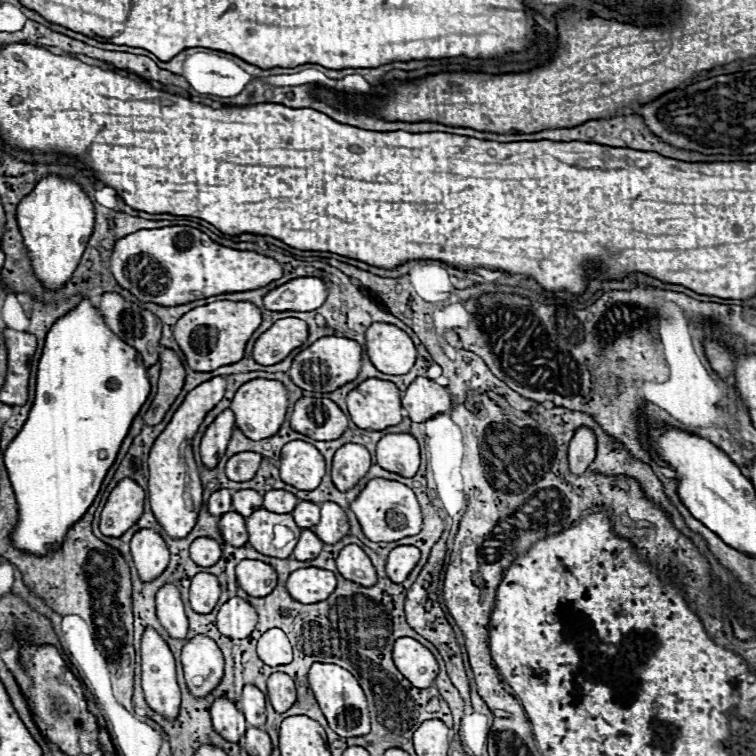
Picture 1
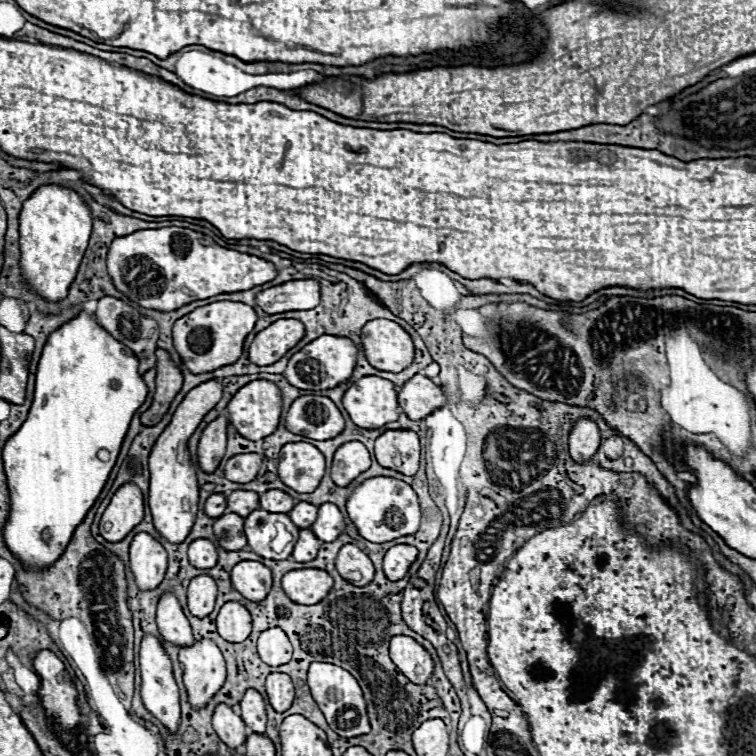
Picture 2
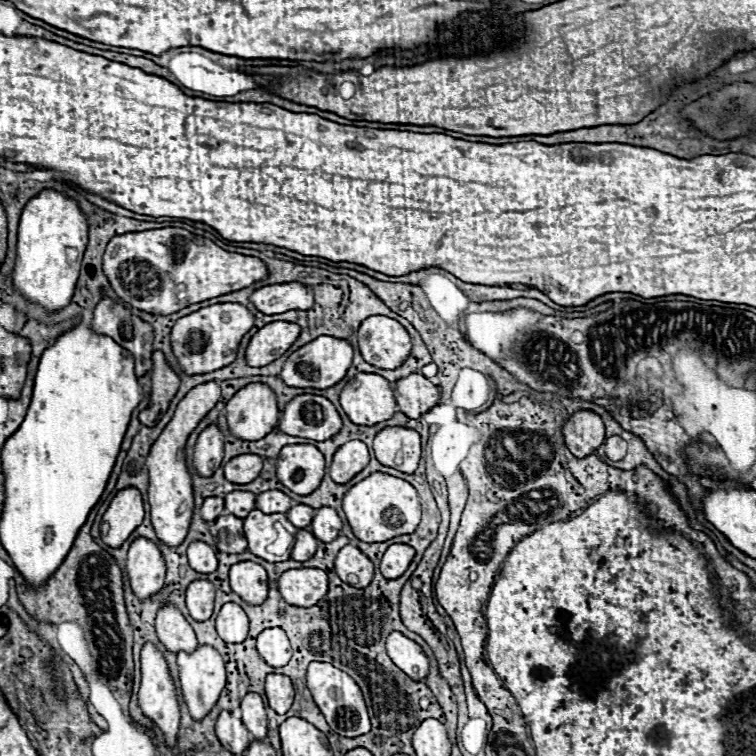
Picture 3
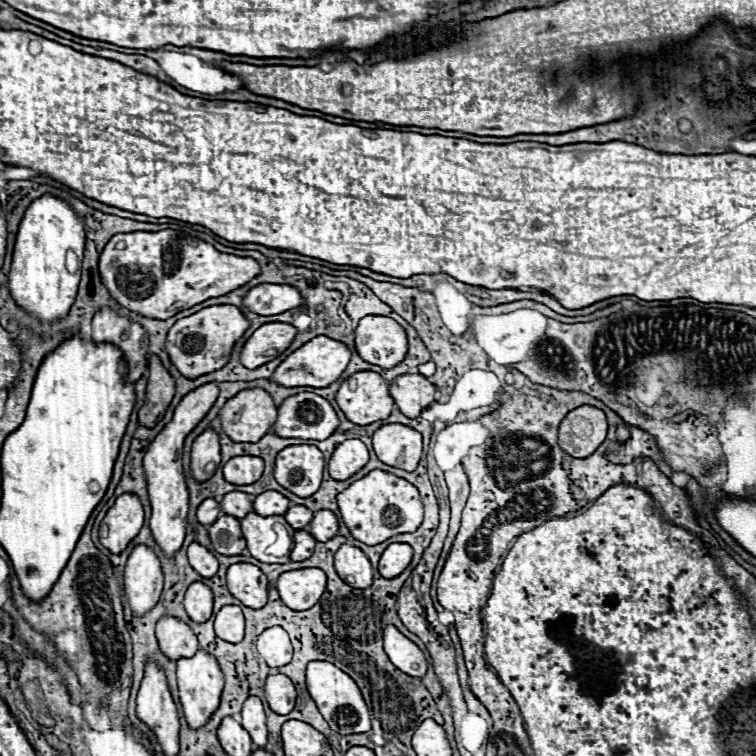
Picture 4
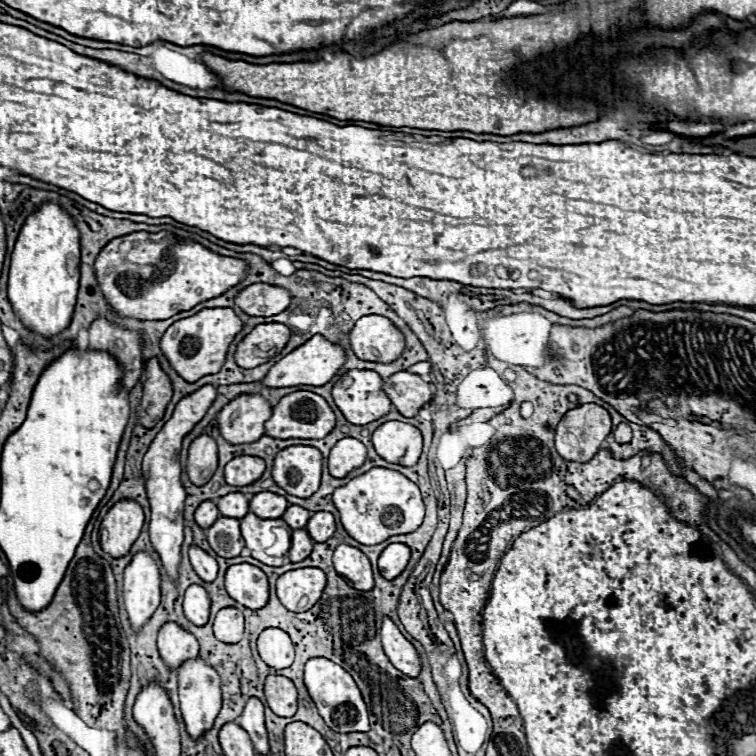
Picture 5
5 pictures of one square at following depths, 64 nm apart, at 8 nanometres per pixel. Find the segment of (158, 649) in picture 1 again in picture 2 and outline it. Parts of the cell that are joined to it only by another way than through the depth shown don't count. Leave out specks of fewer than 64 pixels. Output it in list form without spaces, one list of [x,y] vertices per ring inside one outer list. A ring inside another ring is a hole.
[[[144,636],[138,656],[140,656],[140,670],[142,670],[140,696],[144,702],[144,708],[152,716],[156,716],[164,724],[164,728],[168,728],[170,734],[176,734],[178,724],[180,724],[180,698],[178,698],[178,686],[172,676],[172,662],[166,650],[162,648],[162,644],[154,636]]]

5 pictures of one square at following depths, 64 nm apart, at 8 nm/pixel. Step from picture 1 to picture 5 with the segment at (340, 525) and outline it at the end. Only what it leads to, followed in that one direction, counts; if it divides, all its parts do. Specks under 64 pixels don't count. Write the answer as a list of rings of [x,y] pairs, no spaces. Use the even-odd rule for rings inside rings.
[[[316,512],[316,514],[308,520],[308,524],[306,524],[304,530],[312,536],[314,542],[320,542],[320,544],[322,544],[322,542],[326,542],[328,538],[334,536],[336,520],[334,520],[334,516],[332,516],[330,512]]]

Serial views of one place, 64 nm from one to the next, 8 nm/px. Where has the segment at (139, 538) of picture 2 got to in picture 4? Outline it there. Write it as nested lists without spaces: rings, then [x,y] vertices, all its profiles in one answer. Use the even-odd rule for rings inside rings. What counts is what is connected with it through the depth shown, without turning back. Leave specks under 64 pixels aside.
[[[136,546],[124,568],[124,594],[132,616],[140,618],[148,608],[154,608],[162,592],[162,568],[156,554],[146,546]]]

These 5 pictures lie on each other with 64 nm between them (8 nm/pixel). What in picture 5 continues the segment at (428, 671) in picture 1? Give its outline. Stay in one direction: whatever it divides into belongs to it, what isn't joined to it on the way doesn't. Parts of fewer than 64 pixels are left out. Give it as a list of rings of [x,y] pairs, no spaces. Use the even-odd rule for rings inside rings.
[[[384,616],[382,626],[380,626],[380,638],[382,638],[382,646],[386,656],[390,658],[390,662],[404,672],[406,676],[416,678],[420,674],[420,658],[416,648],[402,636],[402,632],[398,630],[398,626]]]

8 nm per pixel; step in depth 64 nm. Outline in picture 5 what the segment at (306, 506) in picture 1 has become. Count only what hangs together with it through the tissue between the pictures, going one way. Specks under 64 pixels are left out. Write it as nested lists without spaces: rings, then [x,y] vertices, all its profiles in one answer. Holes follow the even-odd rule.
[[[288,506],[286,512],[284,512],[284,516],[282,516],[282,520],[284,520],[292,530],[300,530],[300,528],[304,528],[304,526],[308,524],[310,516],[312,516],[312,512],[306,510],[306,508],[302,508],[302,506]]]

